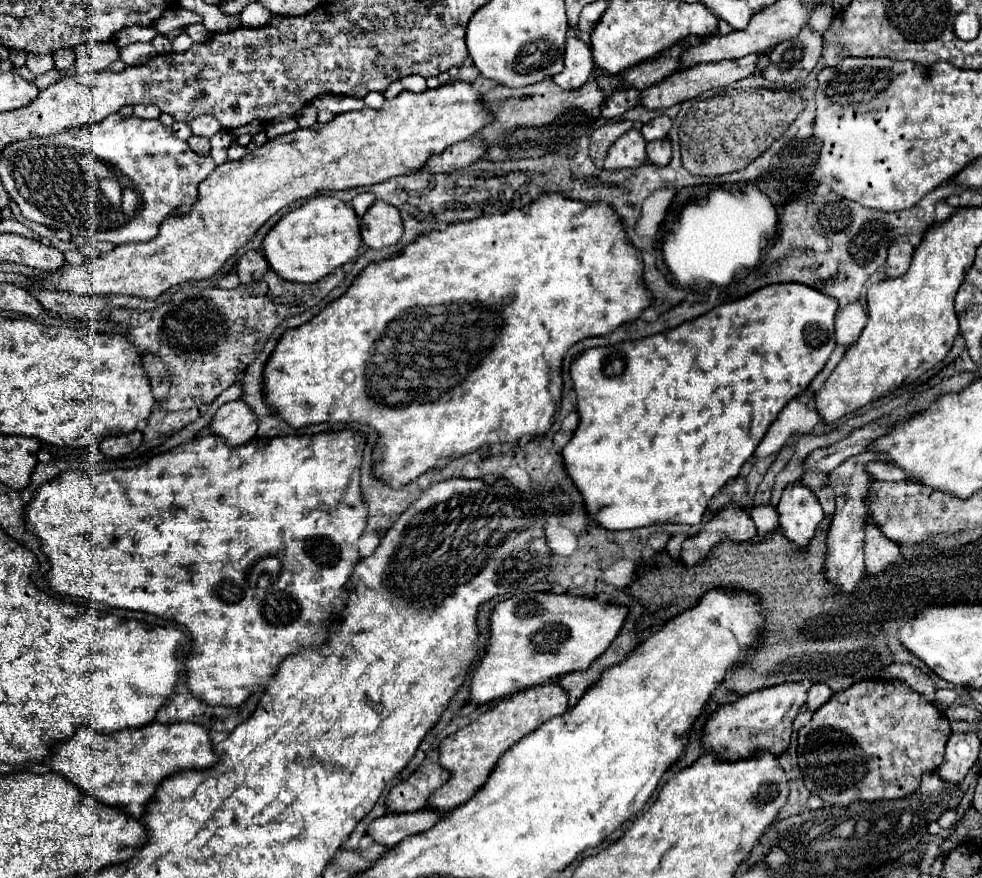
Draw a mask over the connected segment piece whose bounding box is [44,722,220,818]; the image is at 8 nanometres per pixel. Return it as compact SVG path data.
M152 722L142 728L126 728L114 734L100 734L88 726L82 726L70 740L58 744L44 764L100 802L122 808L134 818L140 818L140 814L144 816L146 812L144 804L154 796L164 778L186 768L210 768L216 760L220 760L220 756L216 756L208 738L208 728L192 722Z

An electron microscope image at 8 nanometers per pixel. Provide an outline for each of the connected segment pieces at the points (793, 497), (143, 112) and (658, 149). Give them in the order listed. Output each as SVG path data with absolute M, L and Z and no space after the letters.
M792 482L784 488L778 502L778 514L780 528L796 546L806 546L814 536L818 522L824 518L816 494L800 482Z
M140 104L140 106L134 106L134 114L136 114L138 118L150 120L150 118L158 118L162 112L160 112L160 108L156 108L156 106L144 106L144 104Z
M662 138L662 140L654 140L646 146L646 154L648 154L648 160L656 166L666 166L670 162L670 156L672 156L672 144L668 138Z

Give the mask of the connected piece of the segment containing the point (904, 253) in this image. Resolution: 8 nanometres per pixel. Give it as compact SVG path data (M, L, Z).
M900 236L898 240L894 240L888 250L886 276L898 278L898 276L906 274L910 268L910 262L912 262L912 254L914 254L914 246L908 242L906 236Z

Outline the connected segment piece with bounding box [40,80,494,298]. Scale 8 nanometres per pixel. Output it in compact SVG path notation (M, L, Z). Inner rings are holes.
M454 80L454 84L444 84L422 94L402 92L392 100L384 100L382 108L368 108L336 116L328 124L316 122L310 128L298 128L290 134L276 136L264 146L254 148L240 160L226 160L218 166L200 186L198 202L192 206L188 216L170 216L160 224L160 232L150 242L130 242L120 244L112 252L106 252L98 258L86 260L82 266L64 266L56 274L42 278L40 288L46 290L64 290L84 296L100 294L130 294L140 298L156 298L174 284L186 280L204 280L216 274L226 260L242 248L252 234L278 210L292 204L294 200L308 198L322 190L350 190L358 186L370 186L384 182L394 176L414 174L428 158L444 152L448 146L468 140L472 134L482 130L494 120L494 114L484 108L482 94L472 88L470 82Z

